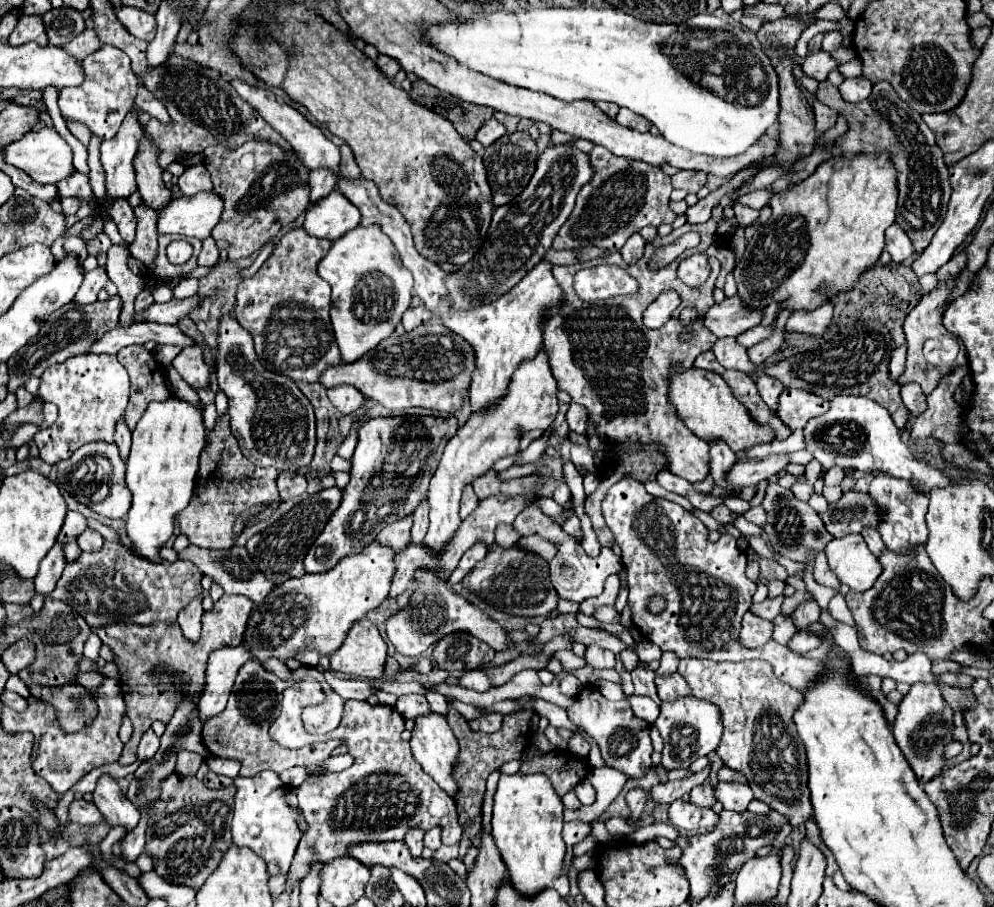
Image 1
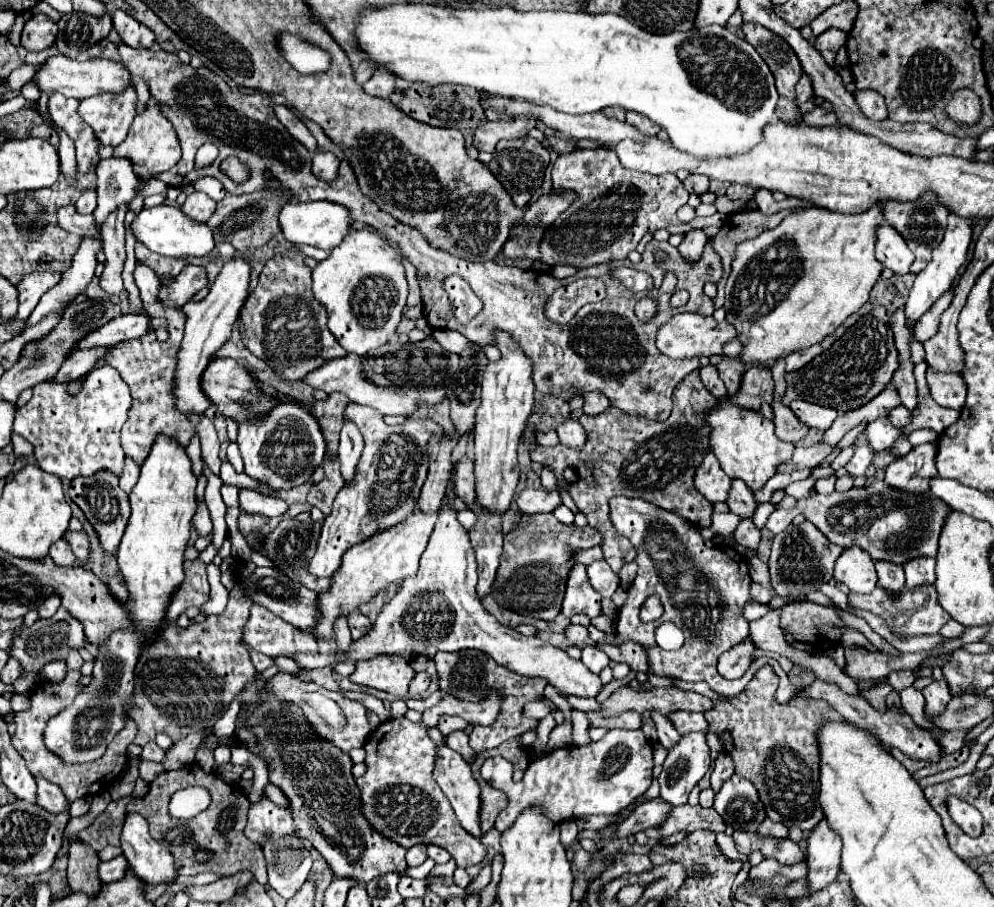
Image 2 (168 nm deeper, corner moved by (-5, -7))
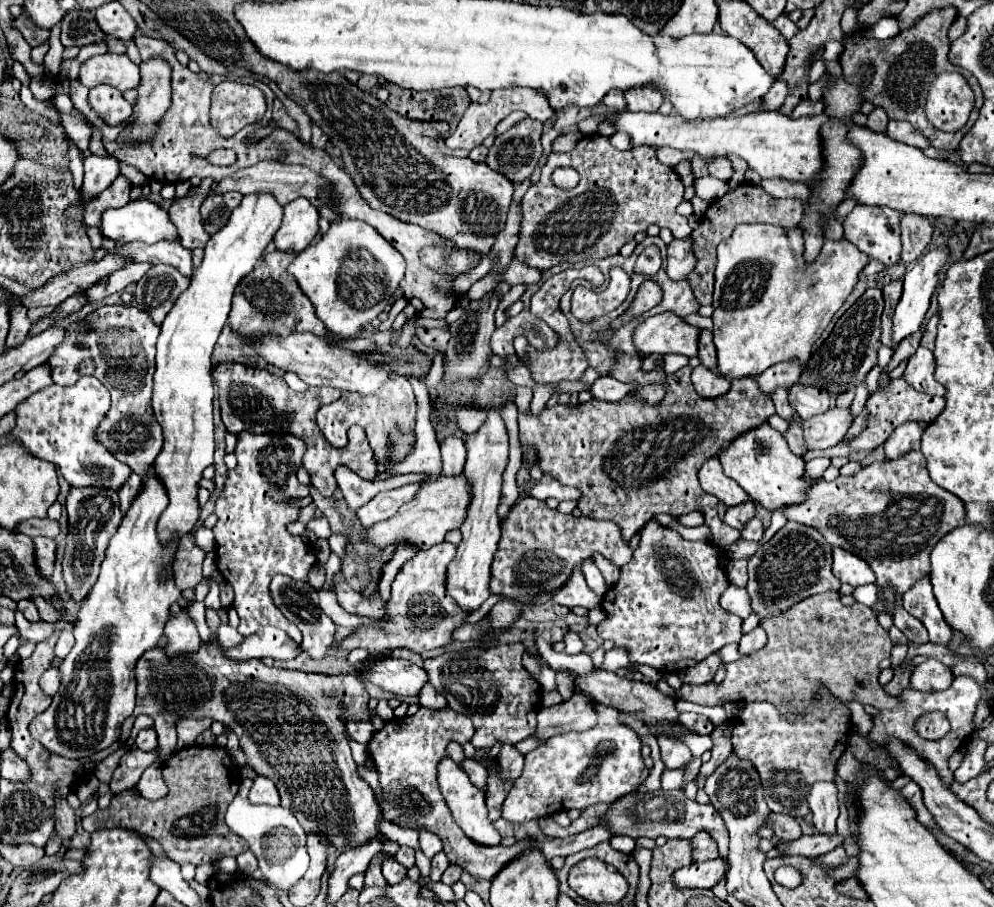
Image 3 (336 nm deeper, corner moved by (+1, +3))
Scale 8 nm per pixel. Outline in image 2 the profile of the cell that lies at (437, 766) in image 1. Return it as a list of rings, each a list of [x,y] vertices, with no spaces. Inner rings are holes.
[[[446,745],[436,747],[436,765],[434,765],[434,781],[448,797],[460,825],[480,837],[478,809],[480,809],[480,787],[472,777],[470,765],[460,757],[460,753],[448,749]]]

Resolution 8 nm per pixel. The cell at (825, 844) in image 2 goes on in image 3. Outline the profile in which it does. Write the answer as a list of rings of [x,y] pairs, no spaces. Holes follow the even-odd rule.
[[[832,781],[814,783],[808,795],[812,823],[820,833],[836,833],[836,819],[840,815],[840,803],[836,795],[836,785]]]

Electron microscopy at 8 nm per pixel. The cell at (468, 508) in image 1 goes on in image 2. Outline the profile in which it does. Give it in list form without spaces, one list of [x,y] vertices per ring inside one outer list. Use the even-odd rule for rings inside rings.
[[[462,457],[456,465],[454,477],[456,493],[464,503],[472,503],[476,499],[476,477],[474,477],[474,463],[468,457]]]

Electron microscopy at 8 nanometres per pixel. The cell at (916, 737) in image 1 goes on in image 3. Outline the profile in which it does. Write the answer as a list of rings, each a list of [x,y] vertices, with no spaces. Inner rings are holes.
[[[928,659],[922,665],[916,665],[912,669],[910,687],[924,693],[936,693],[936,691],[948,689],[952,681],[954,681],[954,675],[950,667],[946,667],[938,659]]]

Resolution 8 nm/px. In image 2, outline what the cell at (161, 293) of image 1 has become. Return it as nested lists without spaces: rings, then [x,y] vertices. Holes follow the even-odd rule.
[[[234,257],[224,263],[222,271],[218,273],[214,285],[210,287],[208,295],[202,301],[188,301],[182,311],[186,313],[186,327],[184,327],[184,339],[178,351],[178,365],[174,373],[174,395],[176,405],[182,413],[204,413],[204,409],[210,405],[208,397],[200,389],[200,375],[210,363],[212,355],[230,339],[232,325],[246,301],[246,289],[250,281],[250,265],[244,257]]]

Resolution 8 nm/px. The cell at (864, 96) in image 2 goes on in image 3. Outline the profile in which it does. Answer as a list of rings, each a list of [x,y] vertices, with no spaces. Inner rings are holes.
[[[876,107],[876,109],[868,115],[866,127],[870,127],[872,131],[878,131],[878,133],[886,133],[886,125],[888,125],[888,115],[884,113],[884,109]]]

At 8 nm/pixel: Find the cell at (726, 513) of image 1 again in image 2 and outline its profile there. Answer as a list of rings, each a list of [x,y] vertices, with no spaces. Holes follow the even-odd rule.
[[[742,519],[734,531],[734,537],[740,545],[756,549],[758,541],[760,541],[760,531],[754,527],[754,523],[750,519]]]

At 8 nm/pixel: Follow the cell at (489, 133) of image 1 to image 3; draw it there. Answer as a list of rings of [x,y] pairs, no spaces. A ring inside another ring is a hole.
[[[512,87],[512,89],[498,89],[490,95],[490,99],[486,103],[470,103],[470,107],[466,109],[464,117],[458,123],[458,129],[454,131],[454,135],[450,135],[446,139],[446,145],[450,149],[466,149],[472,151],[474,147],[482,145],[482,141],[496,129],[496,125],[508,117],[512,111],[524,111],[530,119],[538,119],[542,123],[546,123],[552,115],[550,115],[550,105],[546,101],[546,97],[542,97],[540,93],[536,93],[534,89],[524,89],[524,87]]]

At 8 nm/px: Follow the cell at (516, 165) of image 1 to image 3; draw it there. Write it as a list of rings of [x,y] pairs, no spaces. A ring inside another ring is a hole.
[[[528,117],[518,121],[508,133],[496,137],[486,163],[494,171],[506,175],[512,183],[522,183],[532,175],[542,155],[540,133],[540,121],[532,121]]]

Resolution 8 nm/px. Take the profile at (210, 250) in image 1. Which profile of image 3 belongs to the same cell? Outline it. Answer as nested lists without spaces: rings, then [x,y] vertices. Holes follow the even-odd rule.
[[[154,265],[138,283],[134,299],[154,323],[164,321],[178,295],[188,287],[190,279],[170,265]]]

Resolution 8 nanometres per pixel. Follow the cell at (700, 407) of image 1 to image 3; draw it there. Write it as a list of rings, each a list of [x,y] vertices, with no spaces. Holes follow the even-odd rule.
[[[768,423],[732,441],[730,447],[720,453],[720,463],[724,467],[724,473],[768,511],[778,511],[782,507],[802,503],[802,499],[806,499],[806,491],[816,483],[804,479],[804,459],[796,457],[790,451],[786,439]]]

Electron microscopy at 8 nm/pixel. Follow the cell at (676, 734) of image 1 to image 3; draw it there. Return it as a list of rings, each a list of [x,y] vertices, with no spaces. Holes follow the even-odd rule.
[[[664,769],[662,775],[662,789],[680,789],[684,779],[684,769]]]

